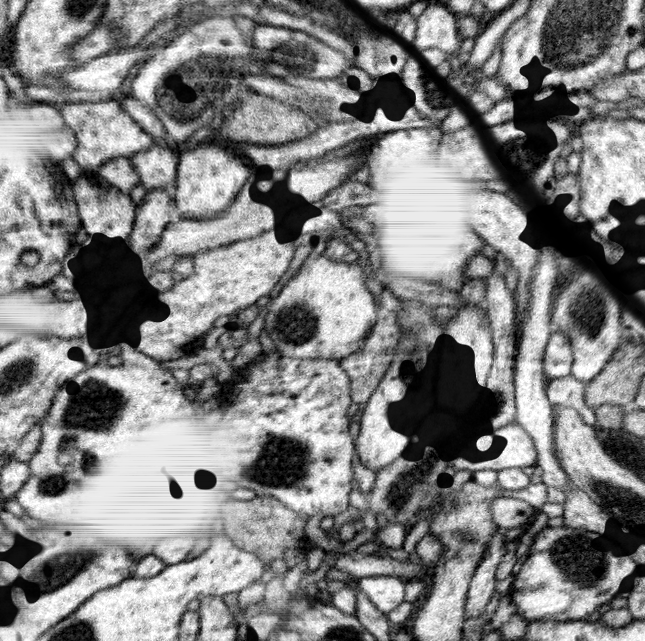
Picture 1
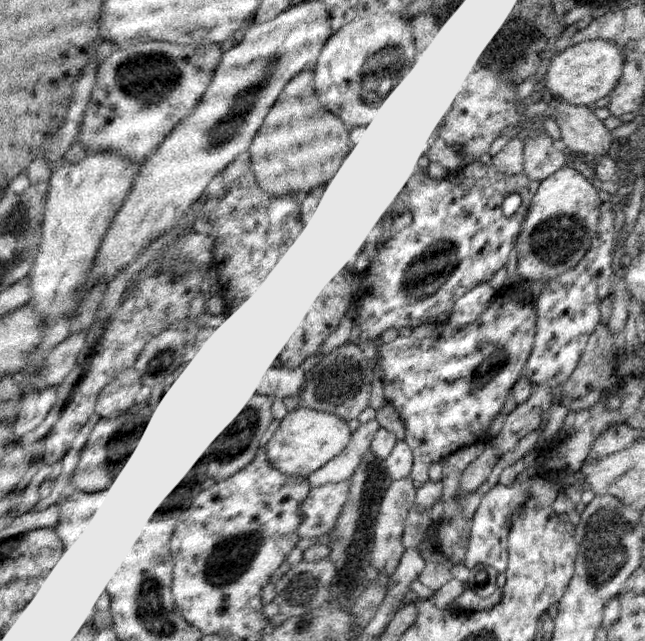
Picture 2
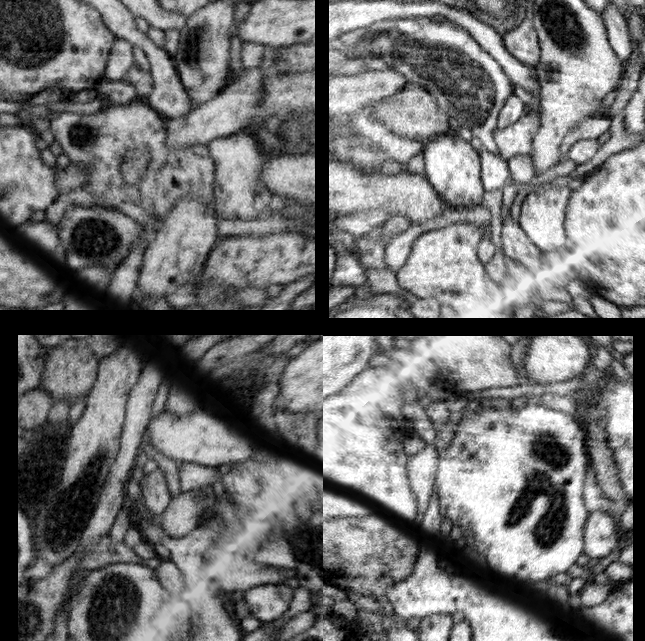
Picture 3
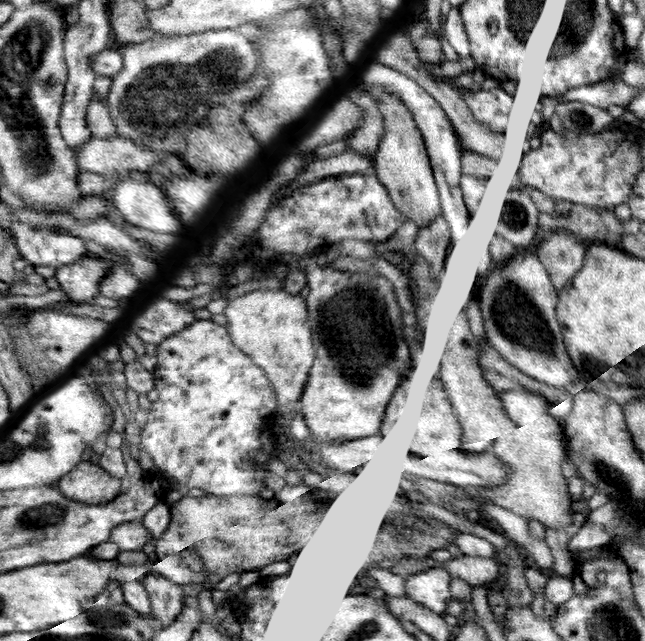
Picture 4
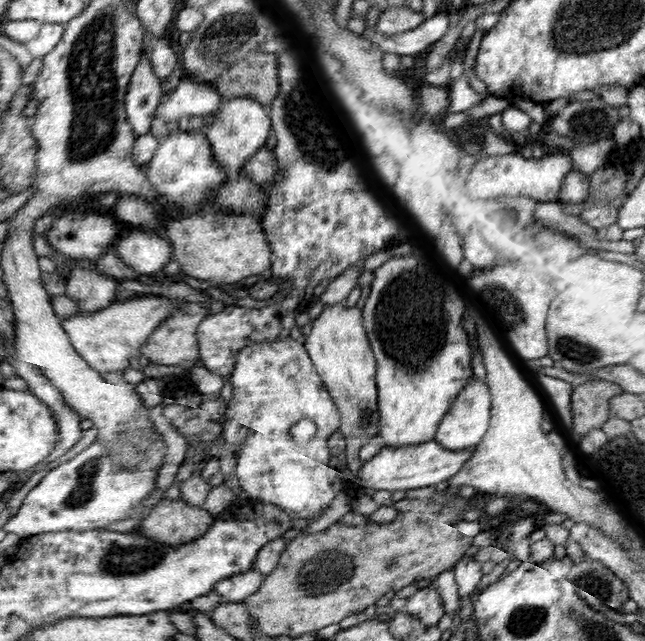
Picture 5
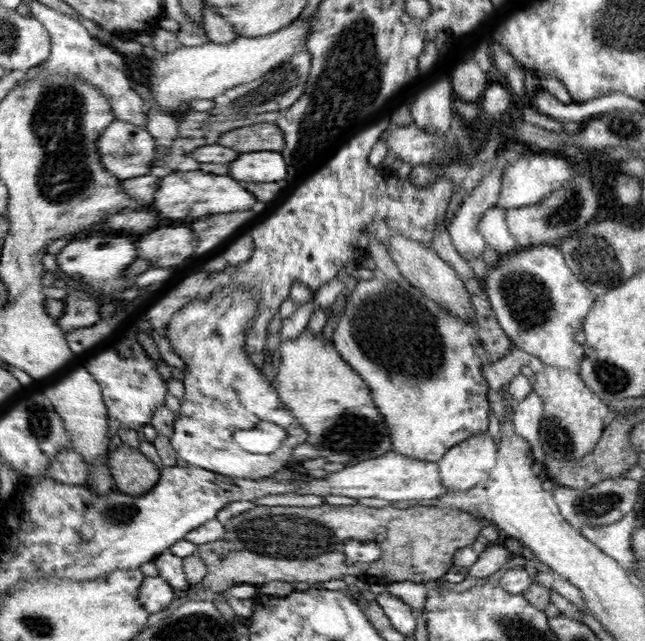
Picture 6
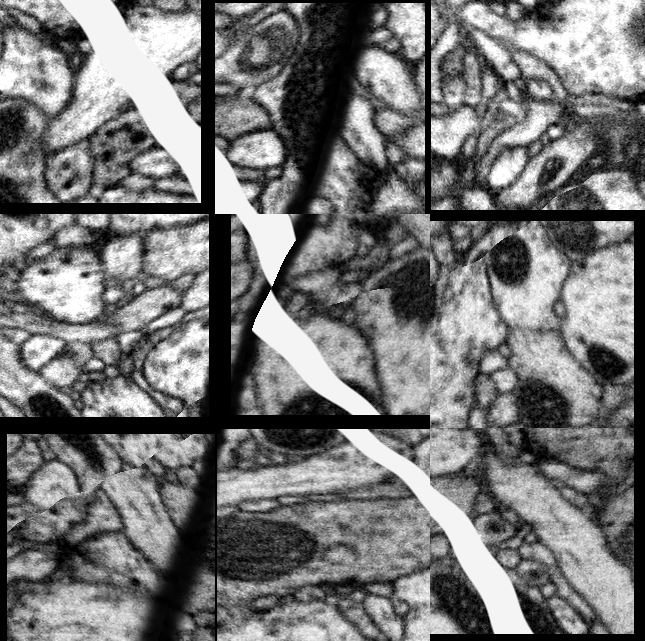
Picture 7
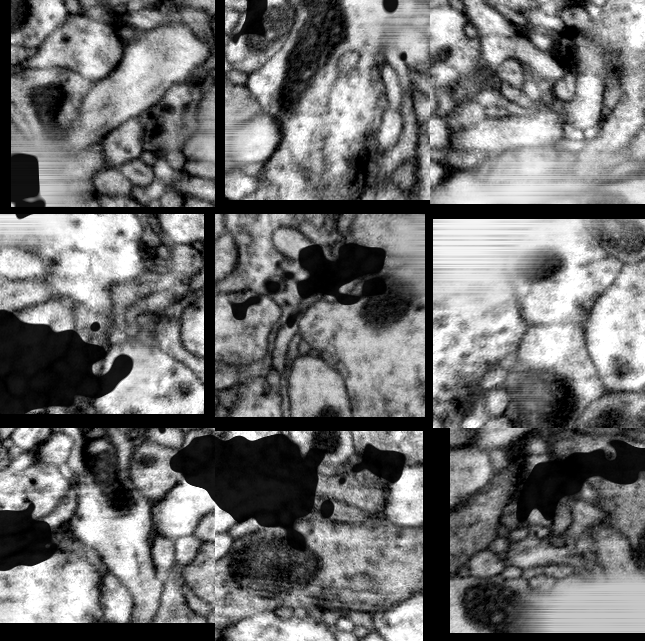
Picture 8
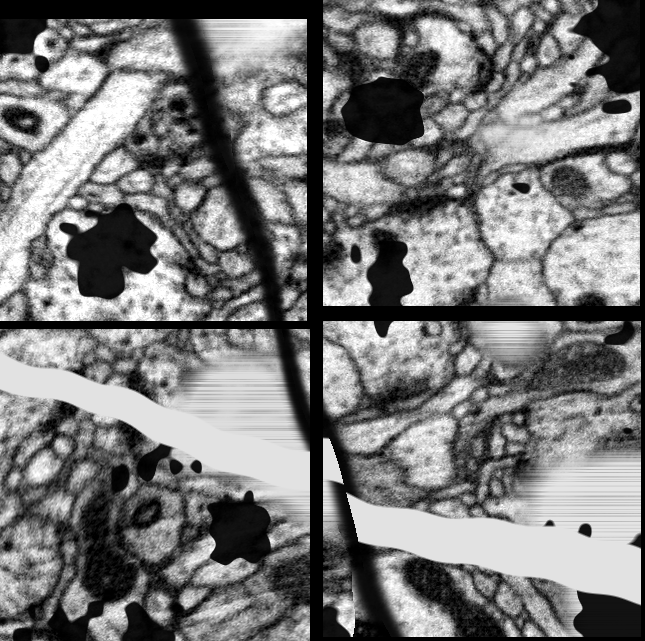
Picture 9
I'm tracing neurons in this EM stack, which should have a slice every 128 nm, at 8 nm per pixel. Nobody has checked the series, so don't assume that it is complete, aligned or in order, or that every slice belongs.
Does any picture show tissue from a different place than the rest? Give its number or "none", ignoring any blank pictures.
2

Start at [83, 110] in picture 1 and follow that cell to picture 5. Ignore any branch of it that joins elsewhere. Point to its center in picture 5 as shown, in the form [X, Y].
[189, 98]

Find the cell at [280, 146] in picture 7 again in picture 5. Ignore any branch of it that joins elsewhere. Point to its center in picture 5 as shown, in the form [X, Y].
[239, 130]

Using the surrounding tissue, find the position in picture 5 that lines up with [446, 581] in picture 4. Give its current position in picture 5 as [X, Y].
[445, 583]

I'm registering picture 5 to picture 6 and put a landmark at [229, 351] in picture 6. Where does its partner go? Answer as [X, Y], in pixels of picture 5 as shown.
[274, 351]

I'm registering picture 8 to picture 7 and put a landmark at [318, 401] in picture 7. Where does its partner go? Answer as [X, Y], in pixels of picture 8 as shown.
[325, 404]

